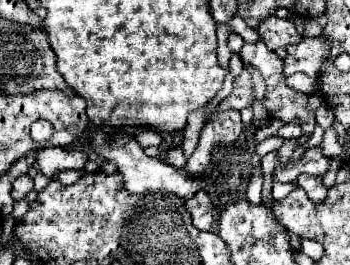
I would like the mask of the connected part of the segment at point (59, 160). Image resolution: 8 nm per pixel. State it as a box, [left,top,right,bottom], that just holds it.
[35,147,89,177]

